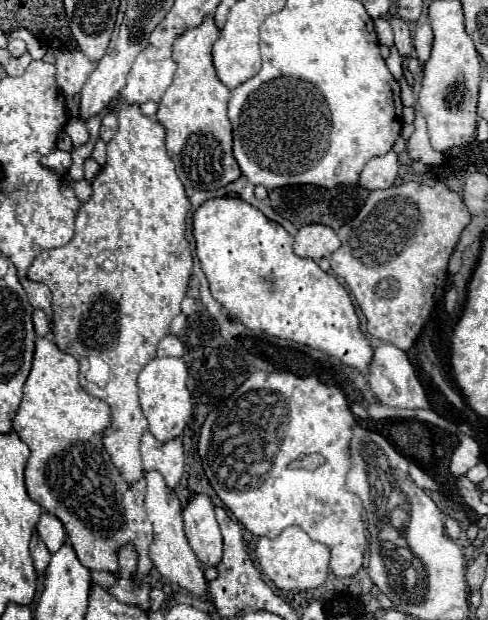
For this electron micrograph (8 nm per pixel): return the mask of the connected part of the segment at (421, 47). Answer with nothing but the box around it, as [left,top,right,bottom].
[413,23,433,63]

